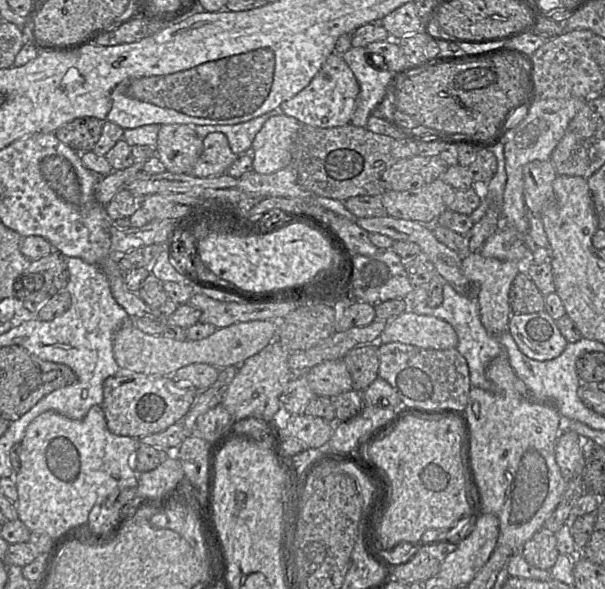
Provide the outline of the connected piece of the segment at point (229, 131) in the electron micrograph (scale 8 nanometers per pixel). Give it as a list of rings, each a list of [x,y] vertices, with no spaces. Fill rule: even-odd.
[[[275,109],[247,122],[231,125],[190,125],[196,134],[204,139],[210,133],[222,133],[226,136],[231,151],[236,155],[250,152],[252,142],[264,123],[271,117],[281,115],[280,109]]]

